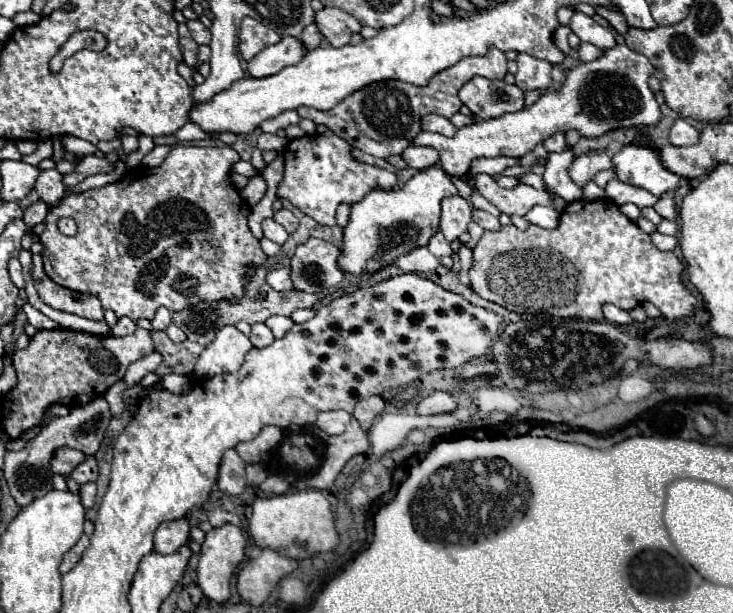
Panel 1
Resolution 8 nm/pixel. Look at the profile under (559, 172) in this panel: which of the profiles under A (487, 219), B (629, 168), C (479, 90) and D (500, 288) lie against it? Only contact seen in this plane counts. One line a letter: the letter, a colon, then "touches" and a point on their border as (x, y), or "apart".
A: apart
B: apart
C: apart
D: touches (574, 200)

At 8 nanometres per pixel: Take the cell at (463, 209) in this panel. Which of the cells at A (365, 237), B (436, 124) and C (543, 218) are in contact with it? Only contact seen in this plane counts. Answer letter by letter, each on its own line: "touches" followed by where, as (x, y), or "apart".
A: touches (440, 207)
B: apart
C: apart

